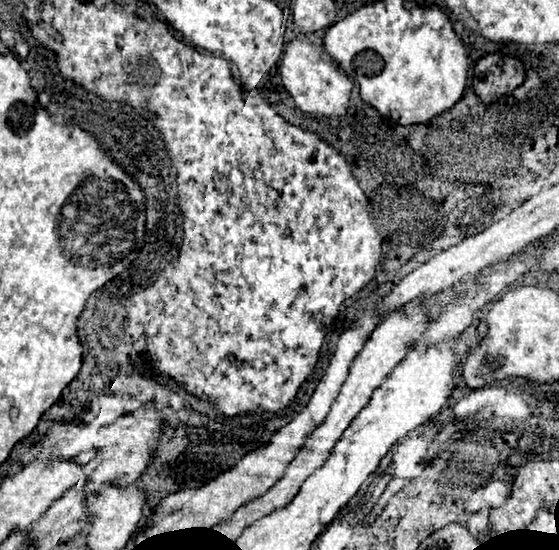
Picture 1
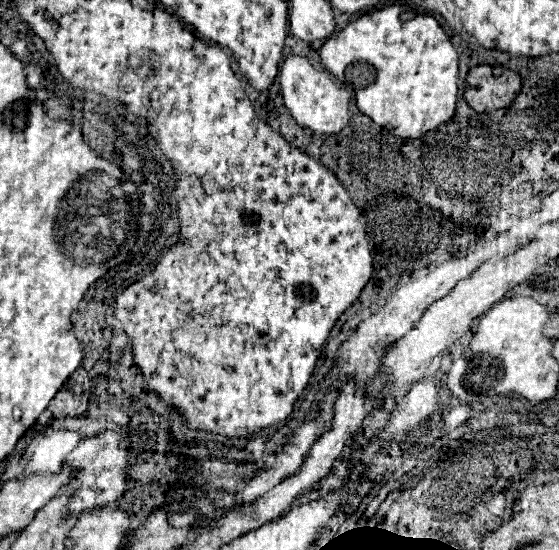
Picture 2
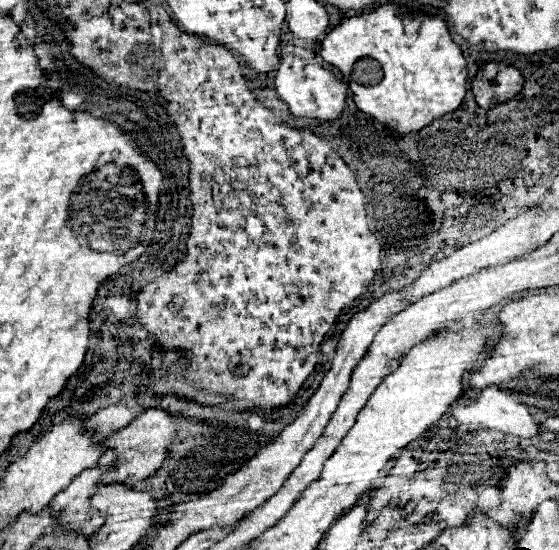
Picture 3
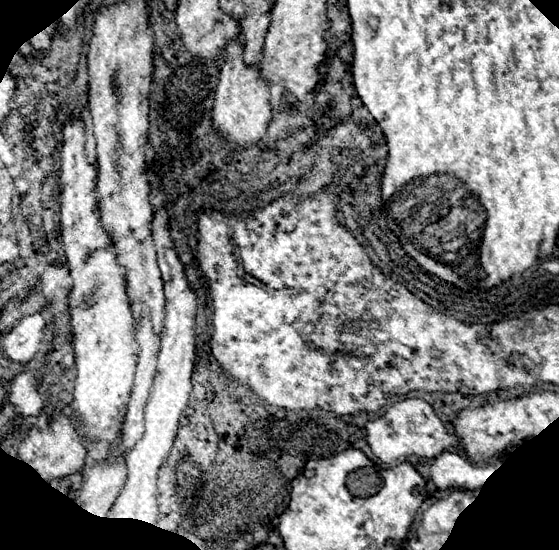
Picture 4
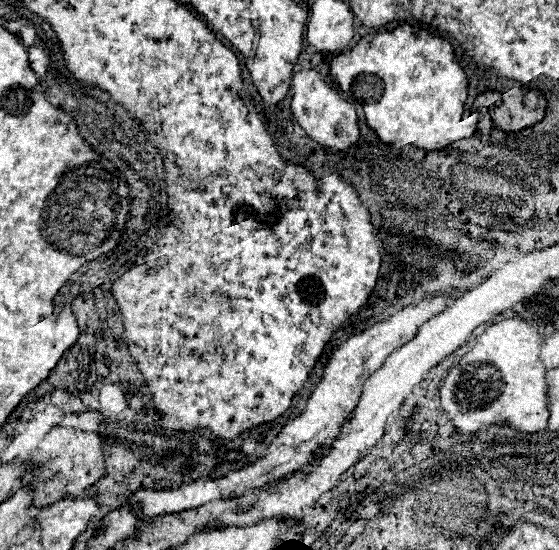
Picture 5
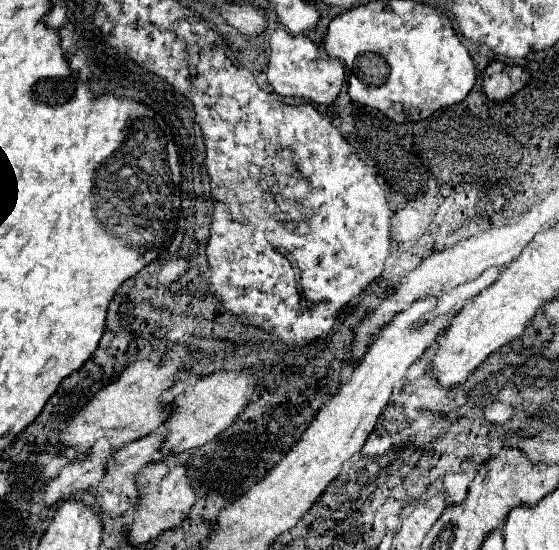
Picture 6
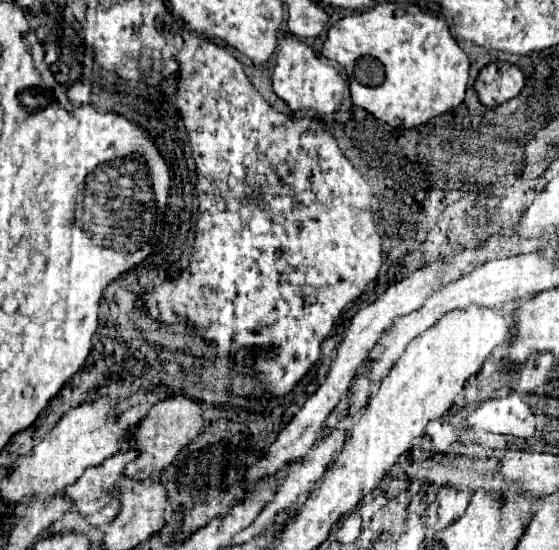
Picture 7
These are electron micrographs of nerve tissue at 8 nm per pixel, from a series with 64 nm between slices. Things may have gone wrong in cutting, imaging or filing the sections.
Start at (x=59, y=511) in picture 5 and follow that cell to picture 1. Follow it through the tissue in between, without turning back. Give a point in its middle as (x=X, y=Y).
(x=116, y=514)

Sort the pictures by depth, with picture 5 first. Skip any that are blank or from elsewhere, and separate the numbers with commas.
5, 2, 1, 3, 7, 4, 6

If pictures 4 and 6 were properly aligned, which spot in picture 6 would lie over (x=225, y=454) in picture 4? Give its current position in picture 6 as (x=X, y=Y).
(x=446, y=190)

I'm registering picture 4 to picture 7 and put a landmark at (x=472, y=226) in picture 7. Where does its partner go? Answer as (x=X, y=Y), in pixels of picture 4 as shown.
(x=181, y=448)

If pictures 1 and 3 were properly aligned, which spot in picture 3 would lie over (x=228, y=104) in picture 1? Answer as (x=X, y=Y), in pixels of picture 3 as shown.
(x=232, y=94)

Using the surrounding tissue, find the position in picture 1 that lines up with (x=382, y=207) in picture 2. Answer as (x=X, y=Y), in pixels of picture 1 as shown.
(x=386, y=197)

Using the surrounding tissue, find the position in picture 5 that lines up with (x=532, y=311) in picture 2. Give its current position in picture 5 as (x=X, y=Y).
(x=536, y=331)

